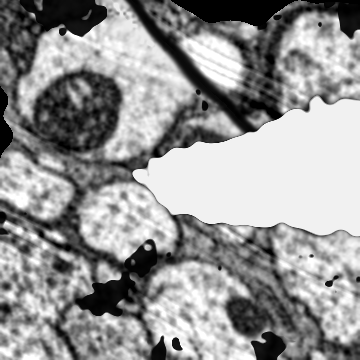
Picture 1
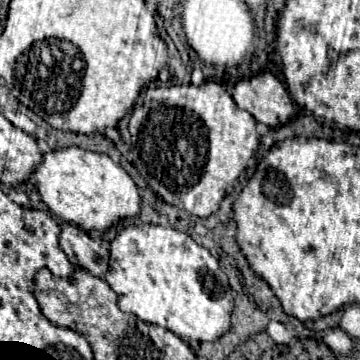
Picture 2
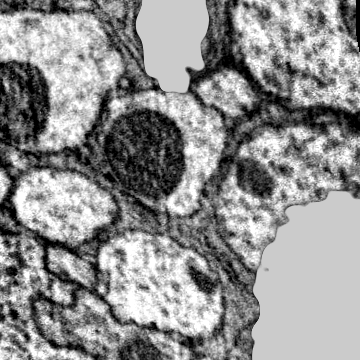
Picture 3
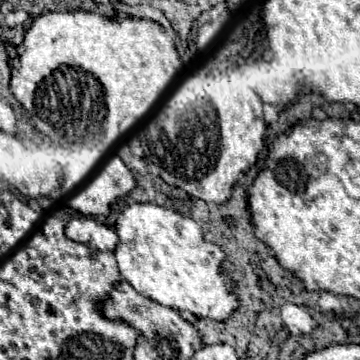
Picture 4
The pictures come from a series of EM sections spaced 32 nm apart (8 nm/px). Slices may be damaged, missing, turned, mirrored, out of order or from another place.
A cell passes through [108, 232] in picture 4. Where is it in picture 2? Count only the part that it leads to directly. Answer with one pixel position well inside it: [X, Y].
[82, 252]

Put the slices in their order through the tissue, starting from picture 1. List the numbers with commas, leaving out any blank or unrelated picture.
1, 2, 3, 4

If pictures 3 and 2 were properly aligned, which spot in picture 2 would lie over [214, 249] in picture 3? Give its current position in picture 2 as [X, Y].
[226, 253]

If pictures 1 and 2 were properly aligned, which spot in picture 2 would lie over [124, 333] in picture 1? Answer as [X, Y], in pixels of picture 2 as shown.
[92, 296]

